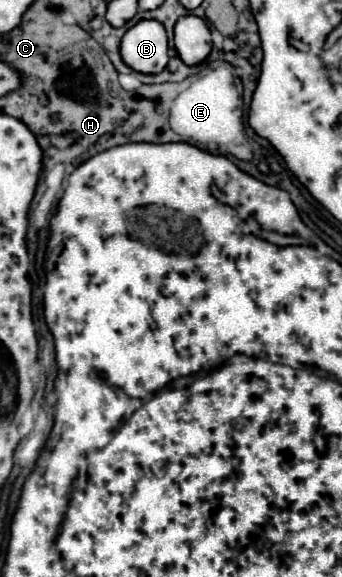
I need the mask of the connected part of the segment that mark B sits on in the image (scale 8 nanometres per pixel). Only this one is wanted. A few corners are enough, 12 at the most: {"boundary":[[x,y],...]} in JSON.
{"boundary":[[140,20],[122,38],[126,66],[158,74],[168,38],[158,20]]}

